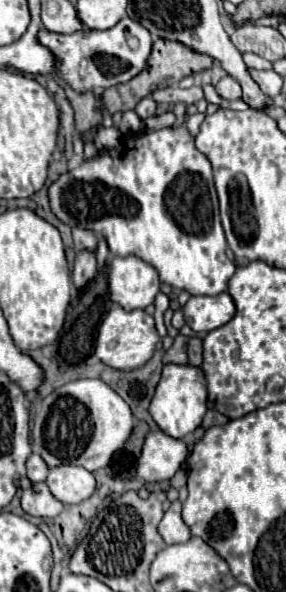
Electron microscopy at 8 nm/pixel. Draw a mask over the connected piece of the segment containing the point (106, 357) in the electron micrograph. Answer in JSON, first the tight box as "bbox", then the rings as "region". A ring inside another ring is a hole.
{"bbox":[95,305,159,371],"region":[[[113,305],[113,309],[104,315],[100,323],[95,355],[109,367],[129,371],[145,365],[151,359],[157,343],[159,343],[159,335],[155,331],[155,323],[151,315],[147,315],[141,309],[125,313],[119,305]]]}

